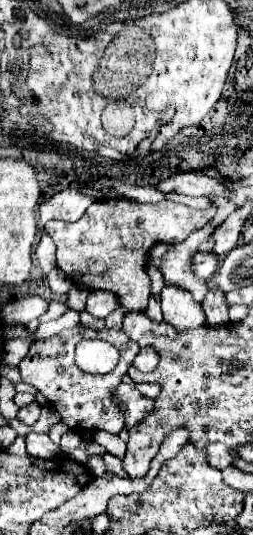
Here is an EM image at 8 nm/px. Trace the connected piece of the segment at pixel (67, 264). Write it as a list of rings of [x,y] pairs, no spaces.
[[[108,198],[94,202],[84,216],[74,222],[52,220],[46,232],[56,244],[58,268],[68,278],[88,290],[108,290],[118,296],[124,312],[144,312],[150,298],[150,278],[146,274],[146,256],[160,240],[182,242],[190,230],[200,228],[214,216],[214,210],[194,210],[184,204],[162,200],[160,204],[140,204],[124,198]]]

